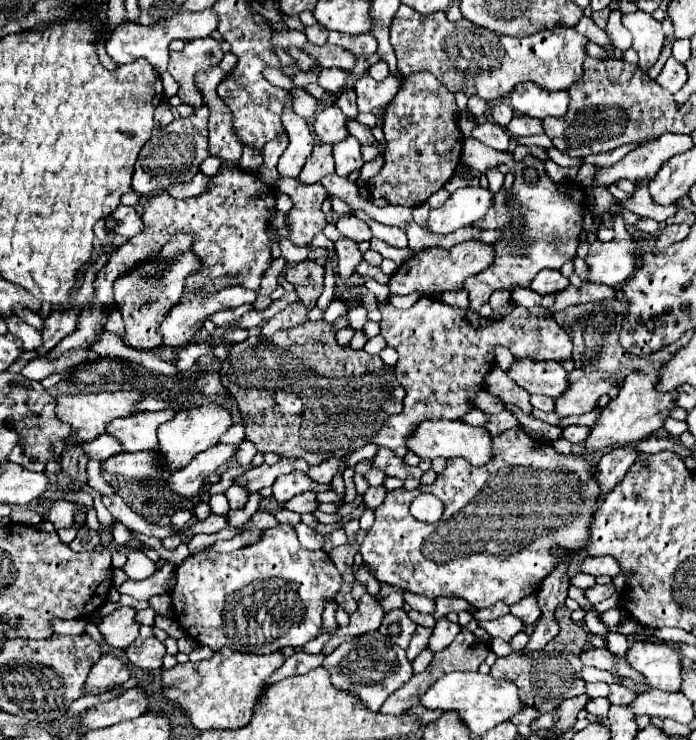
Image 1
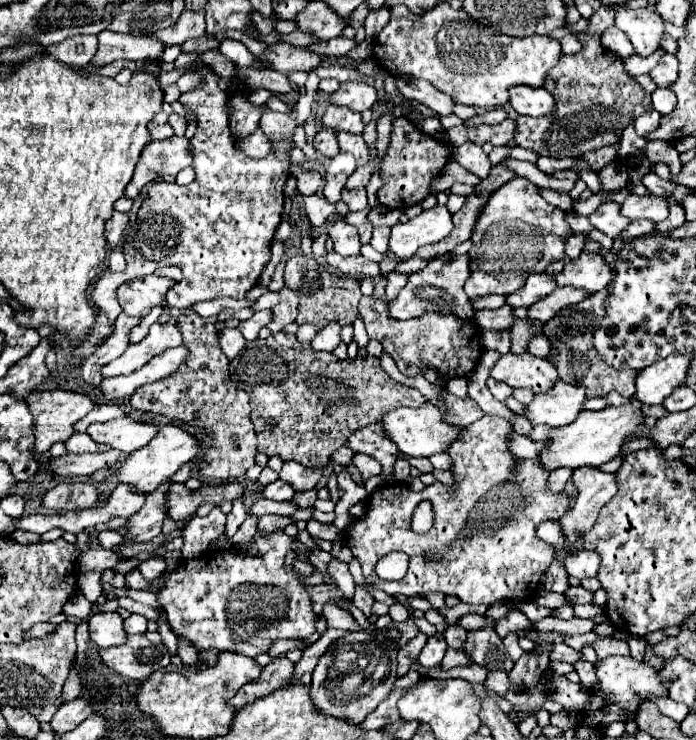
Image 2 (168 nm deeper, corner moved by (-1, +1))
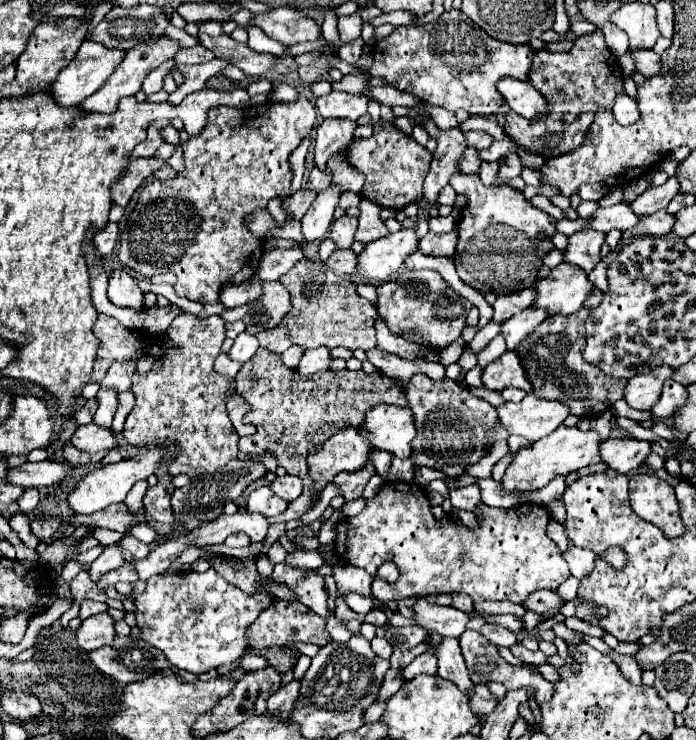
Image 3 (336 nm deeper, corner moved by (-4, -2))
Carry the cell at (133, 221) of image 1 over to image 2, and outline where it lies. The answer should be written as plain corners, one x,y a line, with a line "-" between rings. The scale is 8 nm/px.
115,212
107,222
105,222
105,238
107,238
107,244
109,248
117,246
123,238
123,232
129,224
129,218
127,214
121,214
121,212

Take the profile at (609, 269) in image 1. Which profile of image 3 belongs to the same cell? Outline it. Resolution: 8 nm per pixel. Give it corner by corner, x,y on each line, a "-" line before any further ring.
560,263
546,279
538,279
534,287
538,291
534,305
548,309
550,315
570,315
580,311
594,291
594,283
588,275
572,263

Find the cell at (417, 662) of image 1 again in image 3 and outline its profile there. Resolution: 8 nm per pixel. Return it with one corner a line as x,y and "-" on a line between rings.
387,700
378,702
375,701
365,712
364,714
364,722
373,723
374,721
378,721
379,718
385,711

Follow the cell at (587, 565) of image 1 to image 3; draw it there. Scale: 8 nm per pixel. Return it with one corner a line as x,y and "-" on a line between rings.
570,547
564,553
564,559
570,567
572,577
576,577
576,579
588,577
594,571
594,565
596,565
594,553
590,553
590,549
582,549
582,547

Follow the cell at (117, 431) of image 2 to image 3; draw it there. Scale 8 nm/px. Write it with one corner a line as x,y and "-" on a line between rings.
94,423
78,427
74,431
70,443
76,445
78,449
88,451
88,453
96,453
96,451
102,451
102,449
116,449
116,447
120,447
118,437
108,427
100,427
100,425
94,425

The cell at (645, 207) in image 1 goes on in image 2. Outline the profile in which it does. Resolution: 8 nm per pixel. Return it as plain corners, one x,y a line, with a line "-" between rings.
615,202
599,206
589,216
589,222
593,224
593,228
597,228
603,234
607,234
609,238
617,238
619,232
625,230
627,224
629,224
629,220
619,214
619,204
615,204

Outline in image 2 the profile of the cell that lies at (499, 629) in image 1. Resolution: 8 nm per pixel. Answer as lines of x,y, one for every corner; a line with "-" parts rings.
465,614
457,620
457,626
465,628
465,630
477,630
477,628
483,628
483,626
493,626
493,620
479,616
479,614

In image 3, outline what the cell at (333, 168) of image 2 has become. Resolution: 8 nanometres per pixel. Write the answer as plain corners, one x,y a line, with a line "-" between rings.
336,183
328,185
328,189
316,195
314,203
302,217
302,233
306,241
320,241
326,237
332,223
332,213
340,201
340,195
342,195
342,187

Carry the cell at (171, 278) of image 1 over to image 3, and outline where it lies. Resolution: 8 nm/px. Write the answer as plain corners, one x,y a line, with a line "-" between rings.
116,271
108,279
108,299
116,307
132,307
132,309
144,309
144,291
134,283
134,279
128,273

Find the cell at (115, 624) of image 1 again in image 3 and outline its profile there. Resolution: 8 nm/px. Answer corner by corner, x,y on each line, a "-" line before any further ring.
108,613
92,615
82,621
80,629
76,631
78,645
84,651
94,651
104,645
112,645
116,631
114,631
114,619

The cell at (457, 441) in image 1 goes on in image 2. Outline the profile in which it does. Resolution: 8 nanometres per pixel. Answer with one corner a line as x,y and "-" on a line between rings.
423,404
421,408
395,408
381,416
381,426
391,438
391,442
397,444
397,448
407,456
431,456
437,452
445,452
461,434
461,428
449,426
441,420
441,412
433,404

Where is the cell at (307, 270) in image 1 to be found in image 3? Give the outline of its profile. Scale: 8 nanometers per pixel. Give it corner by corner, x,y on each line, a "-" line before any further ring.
302,259
280,277
280,283
290,291
292,313
274,329
258,333
262,347
276,353
286,351
290,345
300,345
304,349
326,345
364,351
376,347
376,307
356,293
356,283
352,283
348,277
334,275
332,269
322,261

